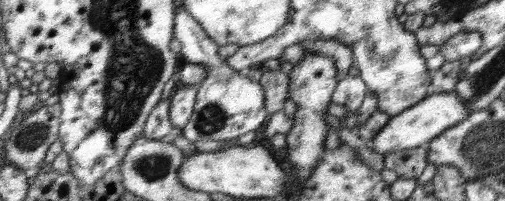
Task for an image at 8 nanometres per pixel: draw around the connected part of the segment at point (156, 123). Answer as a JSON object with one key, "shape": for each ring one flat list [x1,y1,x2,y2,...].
{"shape":[[170,91,167,99,155,106,151,111,150,118,147,119,146,130,143,131,143,136,151,140,159,140,159,142,167,142,173,144,175,138,182,136,182,130,175,127,170,119,170,104,173,99,173,93]]}

